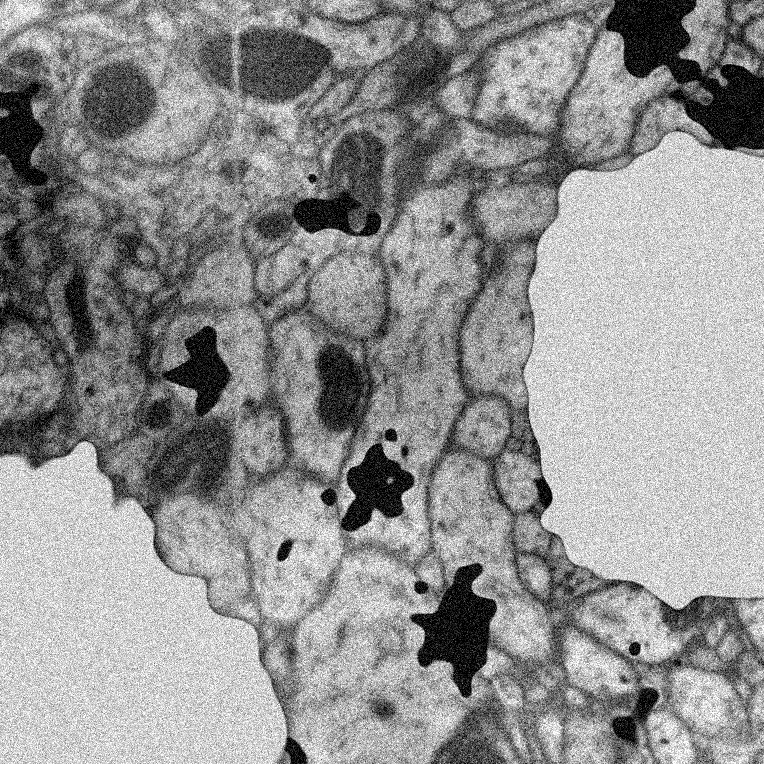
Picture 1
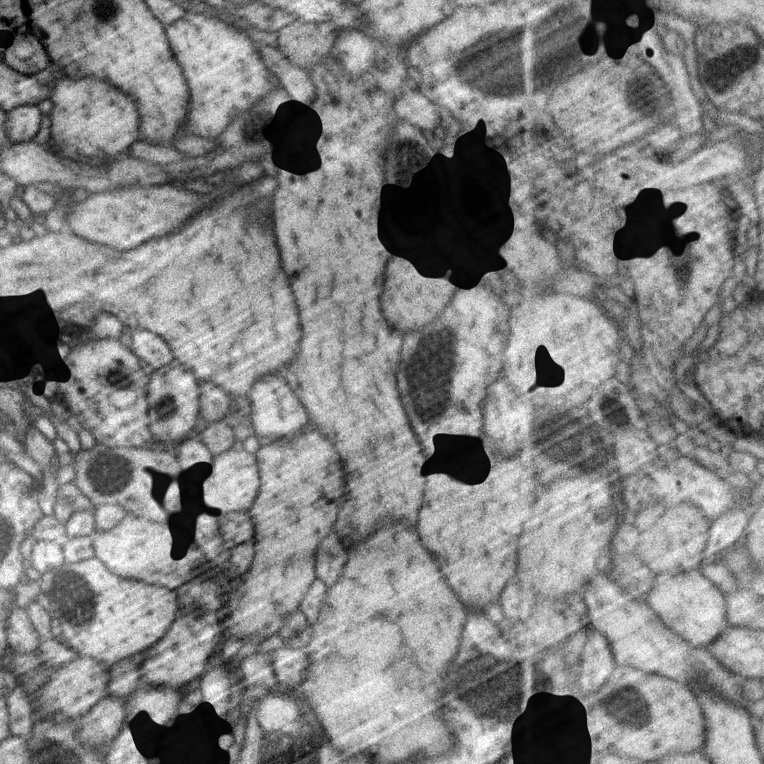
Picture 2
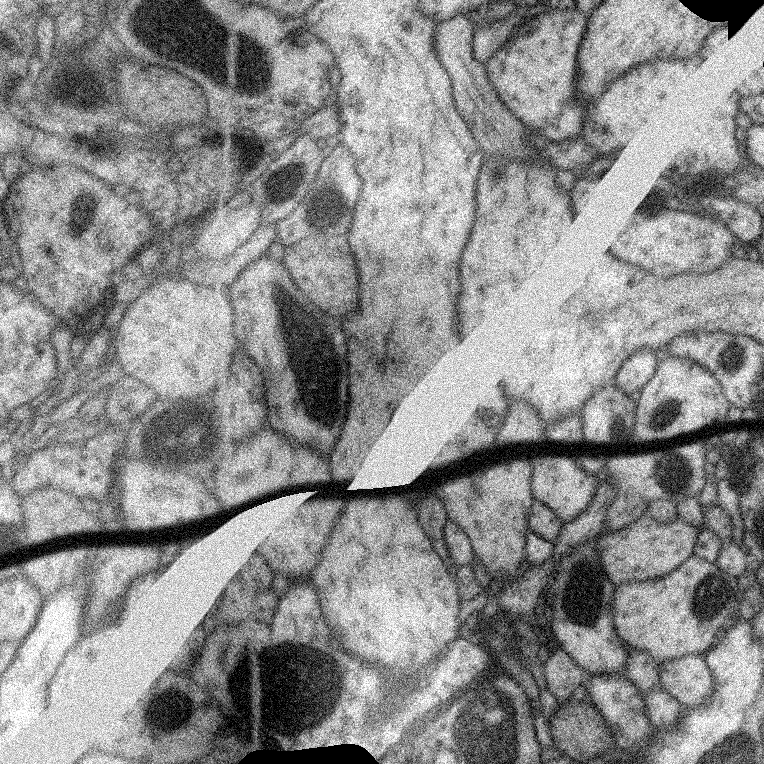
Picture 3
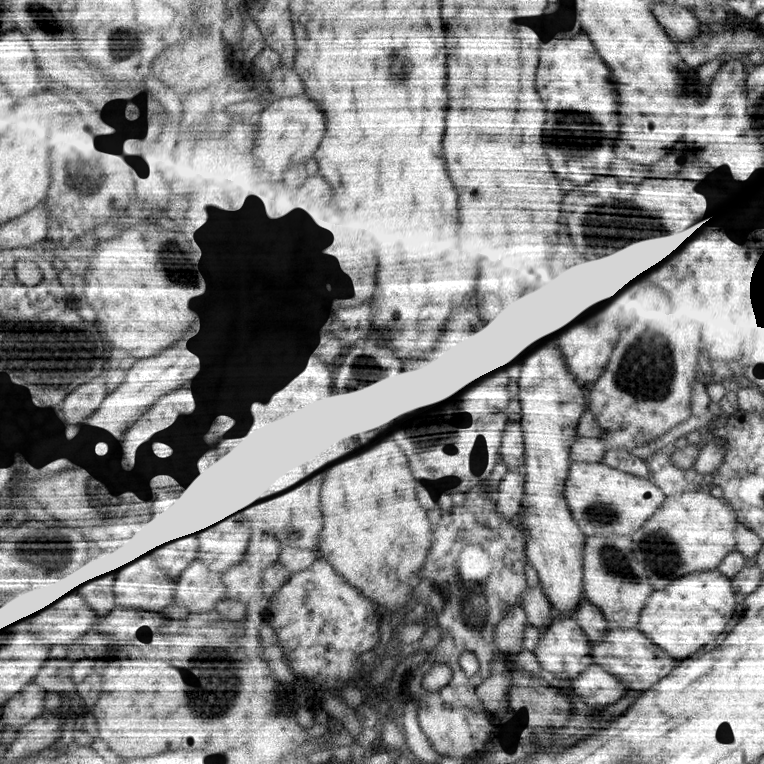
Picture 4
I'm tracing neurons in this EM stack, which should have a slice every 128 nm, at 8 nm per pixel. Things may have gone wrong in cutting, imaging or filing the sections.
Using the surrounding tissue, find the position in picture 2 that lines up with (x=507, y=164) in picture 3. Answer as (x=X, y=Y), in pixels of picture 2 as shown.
(x=244, y=162)

